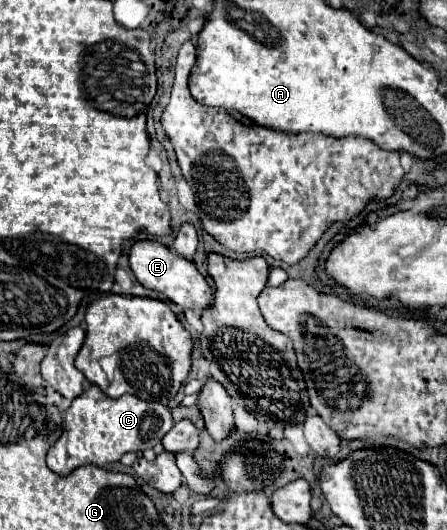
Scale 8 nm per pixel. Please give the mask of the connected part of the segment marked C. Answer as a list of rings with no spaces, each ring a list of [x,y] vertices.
[[[91,385],[79,397],[73,399],[71,407],[65,411],[65,425],[61,437],[47,453],[47,465],[63,475],[73,471],[79,465],[99,465],[119,461],[127,451],[153,449],[155,443],[163,439],[163,435],[173,427],[173,417],[169,407],[161,403],[141,401],[133,395],[123,395],[119,399],[107,397],[97,385]]]

